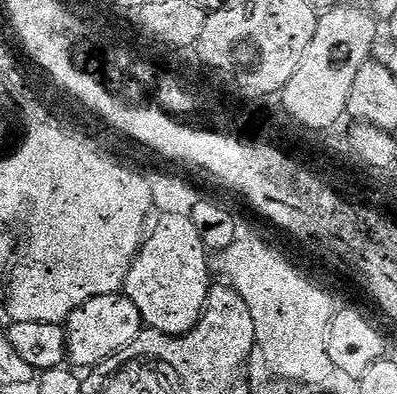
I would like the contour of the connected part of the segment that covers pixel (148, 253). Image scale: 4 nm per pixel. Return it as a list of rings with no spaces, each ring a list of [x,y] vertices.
[[[171,213],[160,219],[154,228],[152,225],[140,252],[133,259],[123,292],[131,302],[135,302],[142,321],[152,331],[183,336],[196,328],[209,302],[210,257],[190,217]]]

